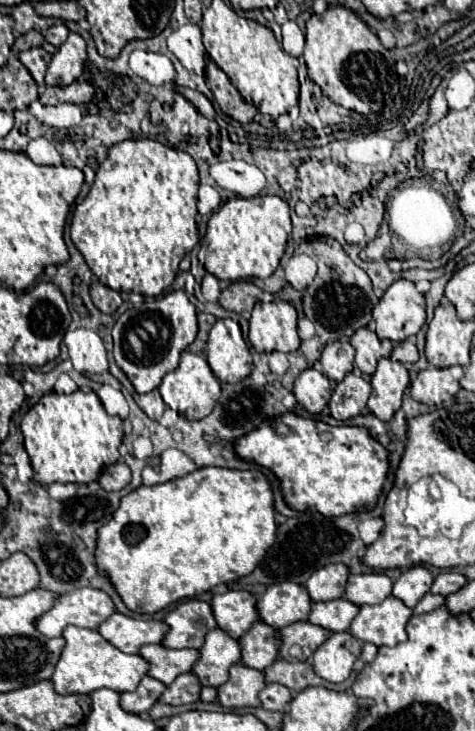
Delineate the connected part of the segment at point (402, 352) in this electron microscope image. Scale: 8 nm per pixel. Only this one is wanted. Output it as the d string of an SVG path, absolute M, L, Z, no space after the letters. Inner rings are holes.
M401 341L401 343L395 345L391 359L399 361L399 363L415 363L419 359L419 353L417 353L417 347L411 341Z

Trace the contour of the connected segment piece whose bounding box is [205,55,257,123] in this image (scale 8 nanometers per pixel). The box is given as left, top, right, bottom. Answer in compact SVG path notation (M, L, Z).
M205 55L205 79L209 89L215 95L215 103L225 115L241 123L253 121L253 115L257 113L257 109L239 95L239 91L231 85L227 75L215 65L213 59L209 59L209 55Z

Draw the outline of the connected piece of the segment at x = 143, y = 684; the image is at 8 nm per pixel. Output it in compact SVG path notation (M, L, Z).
M145 675L141 681L139 681L139 687L131 693L121 693L121 707L127 711L127 713L133 713L133 715L143 715L147 713L157 697L163 693L165 685L159 683L157 679L151 679L149 675Z

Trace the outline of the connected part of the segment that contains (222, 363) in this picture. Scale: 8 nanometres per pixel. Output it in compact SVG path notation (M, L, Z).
M217 319L211 327L205 357L219 381L241 383L253 369L251 351L233 319Z

